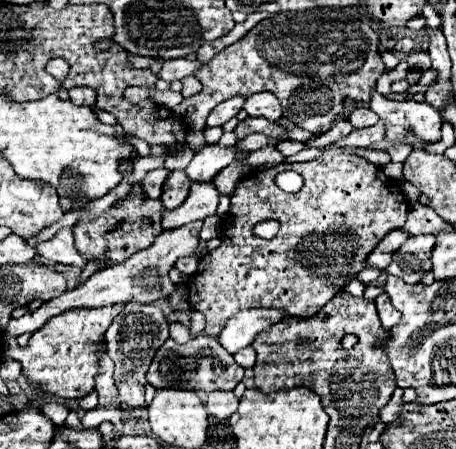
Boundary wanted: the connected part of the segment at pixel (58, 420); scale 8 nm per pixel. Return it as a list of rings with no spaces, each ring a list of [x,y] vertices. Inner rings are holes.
[[[48,403],[44,409],[42,409],[42,413],[60,429],[60,427],[64,427],[64,421],[66,421],[66,417],[68,417],[68,409],[64,407],[64,405],[60,405],[60,403]]]

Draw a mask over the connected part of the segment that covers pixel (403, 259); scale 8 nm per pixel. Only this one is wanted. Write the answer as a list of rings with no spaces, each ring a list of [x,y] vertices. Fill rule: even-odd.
[[[418,235],[406,239],[406,243],[392,257],[388,273],[402,277],[406,283],[420,283],[422,275],[432,269],[430,255],[434,243],[436,243],[434,235]]]

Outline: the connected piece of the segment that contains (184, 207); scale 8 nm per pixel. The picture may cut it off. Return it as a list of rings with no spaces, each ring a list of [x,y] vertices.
[[[202,181],[192,183],[188,199],[178,209],[160,211],[162,229],[176,229],[176,227],[182,227],[184,223],[206,219],[208,215],[216,215],[218,197],[220,197],[220,193],[212,181],[210,183],[202,183]]]

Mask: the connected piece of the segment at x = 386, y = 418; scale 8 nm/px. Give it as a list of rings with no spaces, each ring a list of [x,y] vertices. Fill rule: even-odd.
[[[396,389],[396,391],[392,393],[390,401],[380,409],[378,419],[380,419],[382,423],[390,423],[390,421],[394,421],[394,419],[398,417],[400,407],[402,407],[402,389]]]

